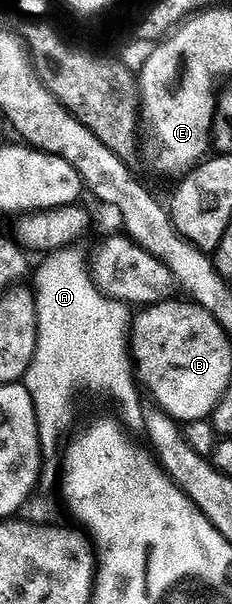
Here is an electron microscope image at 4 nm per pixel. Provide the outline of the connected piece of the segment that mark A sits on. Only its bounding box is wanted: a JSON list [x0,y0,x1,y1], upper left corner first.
[22,248,146,455]

